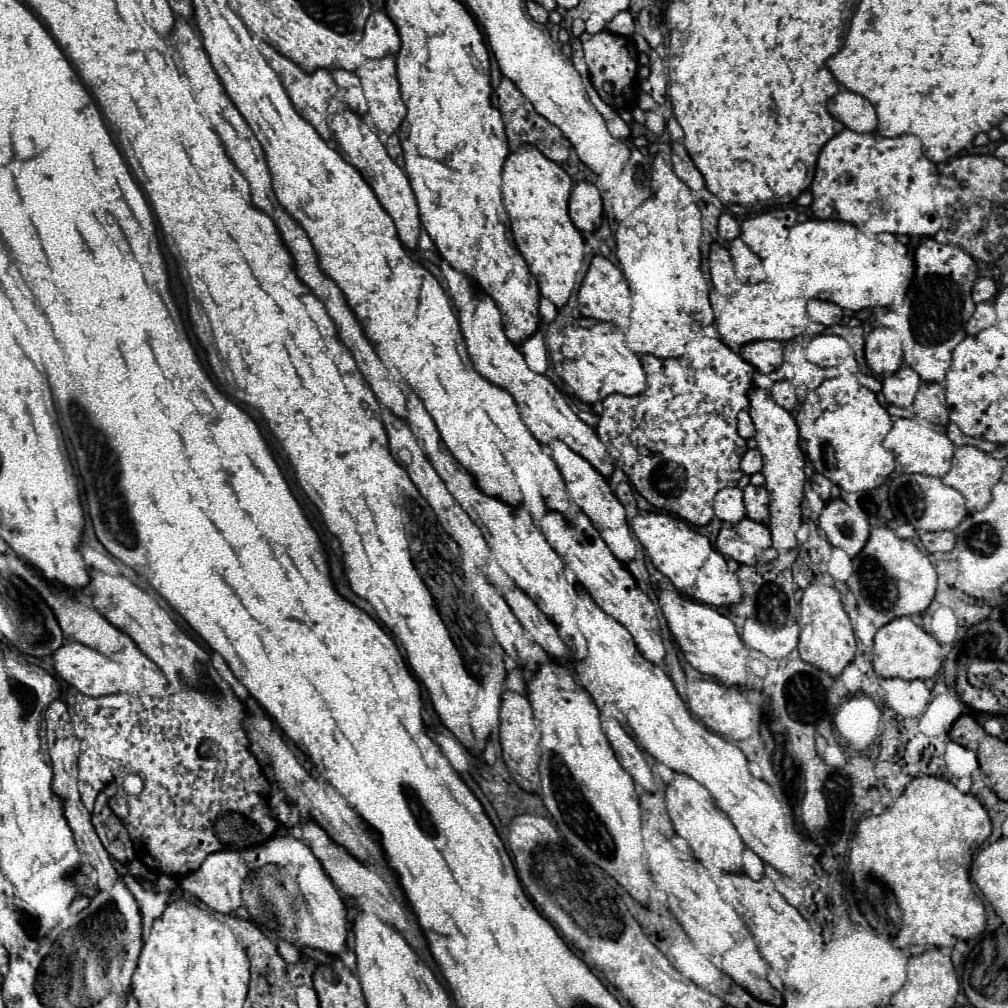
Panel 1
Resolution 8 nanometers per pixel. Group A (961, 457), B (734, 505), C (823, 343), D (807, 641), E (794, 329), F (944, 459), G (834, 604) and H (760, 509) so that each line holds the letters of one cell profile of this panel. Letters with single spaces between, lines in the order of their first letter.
A
B
C
D G
E
F
H

